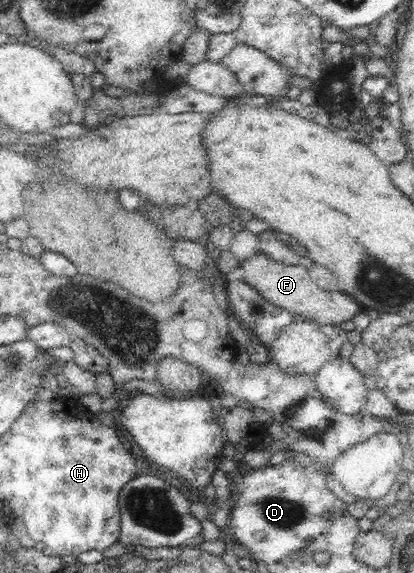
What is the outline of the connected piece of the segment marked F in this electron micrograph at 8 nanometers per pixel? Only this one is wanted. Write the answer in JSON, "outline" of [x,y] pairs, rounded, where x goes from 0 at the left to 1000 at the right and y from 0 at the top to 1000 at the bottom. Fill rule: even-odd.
{"outline":[[[621,442],[614,449],[575,461],[589,469],[587,492],[611,501],[643,525],[681,536],[710,550],[729,550],[734,560],[773,560],[778,567],[821,569],[831,560],[850,558],[870,546],[870,529],[826,508],[787,508],[773,504],[751,489],[746,468],[725,462],[691,462],[669,457],[640,442]]]}

